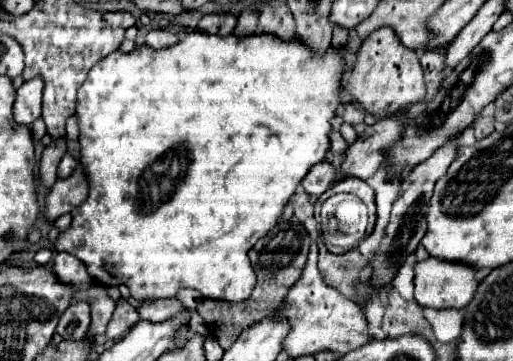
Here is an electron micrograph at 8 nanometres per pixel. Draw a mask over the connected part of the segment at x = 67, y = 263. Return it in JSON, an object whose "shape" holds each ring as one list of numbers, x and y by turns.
{"shape":[[56,253,52,269,54,269,54,273,58,275,60,281,72,283,72,285,76,285,76,289,88,289,86,285,90,285,94,281,86,273,86,265,82,265,82,261,78,261,70,253]]}

